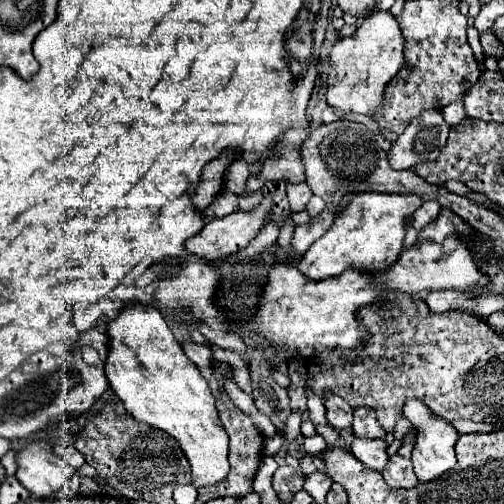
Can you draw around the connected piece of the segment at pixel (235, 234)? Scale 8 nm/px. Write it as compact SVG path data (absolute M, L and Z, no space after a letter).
M264 197L264 201L260 203L260 207L254 209L254 211L250 211L250 213L236 211L236 213L230 213L230 215L226 215L222 219L210 219L210 221L204 223L204 227L202 227L202 231L198 235L186 239L184 249L190 255L196 255L198 259L212 259L212 261L224 257L224 255L232 255L238 249L246 247L250 243L250 239L254 239L254 235L258 235L258 231L266 225L270 207L272 207L270 197Z

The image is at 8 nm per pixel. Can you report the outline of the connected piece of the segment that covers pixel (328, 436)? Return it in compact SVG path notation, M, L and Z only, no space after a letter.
M316 425L316 433L322 435L330 447L332 447L332 445L338 441L338 437L340 437L330 425Z

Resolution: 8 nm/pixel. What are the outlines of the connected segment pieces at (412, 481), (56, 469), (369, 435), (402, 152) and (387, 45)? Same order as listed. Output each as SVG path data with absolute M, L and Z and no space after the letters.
M414 441L404 443L404 445L398 449L398 453L390 457L390 463L384 467L382 475L384 475L384 481L386 481L390 487L410 489L410 487L416 487L416 485L418 485L418 479L416 479L412 467L410 467L412 445L414 445Z
M32 441L16 453L16 479L36 497L50 497L66 485L74 469L46 441Z
M370 407L354 409L352 431L354 431L354 437L362 437L362 439L384 439L386 437L386 431L380 427L376 413Z
M424 111L414 117L406 131L396 139L388 153L394 169L412 169L414 165L434 161L446 145L448 123L440 111Z
M370 15L350 39L340 39L330 51L330 69L326 77L326 101L336 113L376 115L384 103L388 81L402 69L404 43L398 23L392 15Z

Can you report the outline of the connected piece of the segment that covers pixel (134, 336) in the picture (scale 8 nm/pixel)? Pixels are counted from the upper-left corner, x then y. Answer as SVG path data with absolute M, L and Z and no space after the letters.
M128 303L120 315L108 323L108 357L106 357L106 379L114 393L124 403L124 409L138 421L150 423L152 427L158 427L178 439L182 445L182 451L186 453L190 465L192 465L192 479L194 487L204 485L218 485L228 475L228 435L218 419L216 407L214 407L214 395L208 387L208 381L200 375L198 367L184 355L180 343L174 339L172 331L168 329L166 321L162 319L160 311L154 307L146 307L142 303Z

